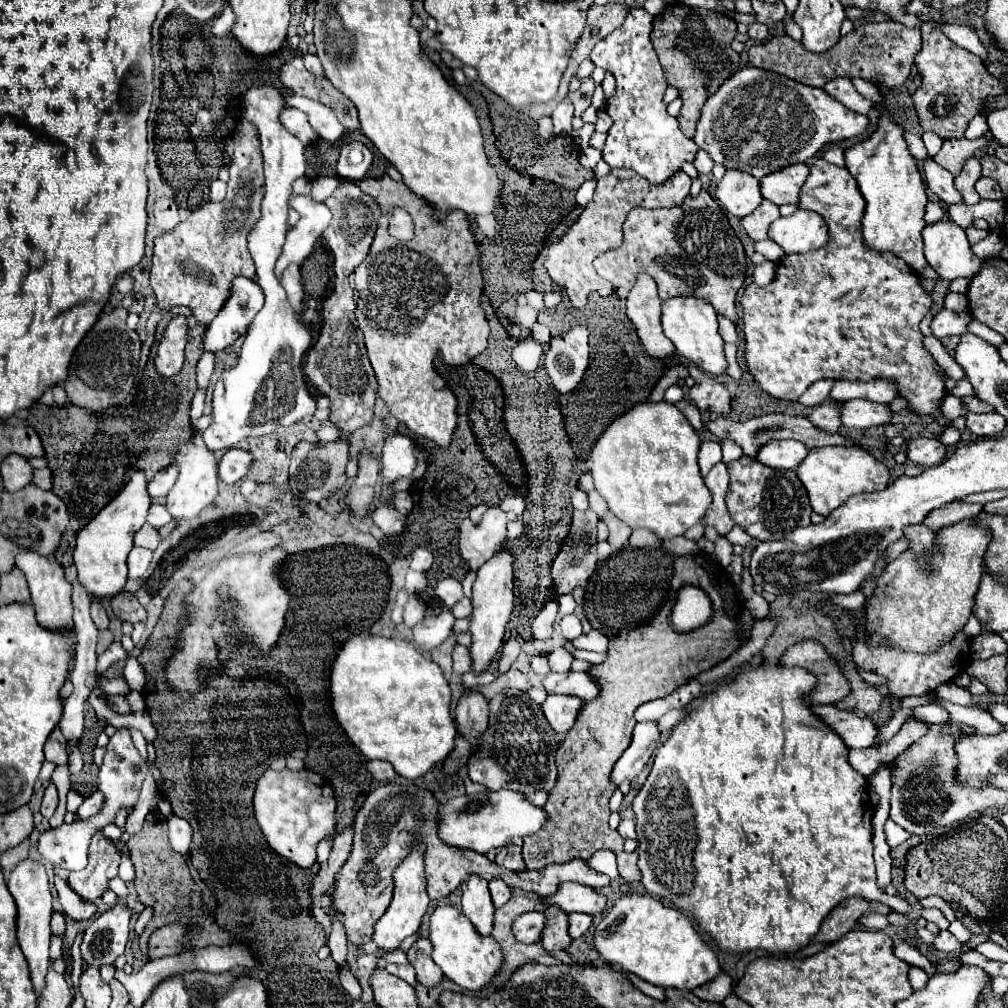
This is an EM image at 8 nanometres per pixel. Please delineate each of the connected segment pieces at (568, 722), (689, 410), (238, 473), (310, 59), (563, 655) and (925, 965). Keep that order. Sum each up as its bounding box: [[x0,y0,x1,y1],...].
[[542,695,584,735],[676,399,702,431],[220,449,252,483],[304,55,324,77],[548,647,574,673],[894,941,938,975]]

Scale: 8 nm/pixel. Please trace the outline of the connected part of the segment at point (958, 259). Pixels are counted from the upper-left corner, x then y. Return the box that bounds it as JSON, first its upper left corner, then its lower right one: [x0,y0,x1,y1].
[922,221,984,279]

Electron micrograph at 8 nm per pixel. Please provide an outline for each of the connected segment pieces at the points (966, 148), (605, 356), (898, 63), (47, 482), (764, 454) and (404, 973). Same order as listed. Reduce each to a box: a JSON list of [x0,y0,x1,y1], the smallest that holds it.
[[936,137,990,175],[534,263,666,459],[748,21,922,89],[34,469,52,491],[756,441,808,469],[390,965,416,985]]

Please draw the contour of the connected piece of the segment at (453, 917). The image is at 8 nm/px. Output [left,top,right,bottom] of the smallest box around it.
[430,905,504,991]

